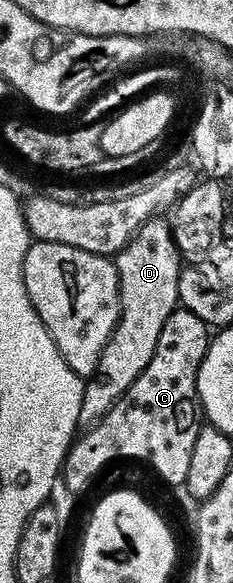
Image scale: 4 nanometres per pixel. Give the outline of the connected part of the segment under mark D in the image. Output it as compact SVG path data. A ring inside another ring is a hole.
M153 217L115 254L120 280L120 318L98 359L95 373L84 381L82 407L78 411L81 426L95 425L129 396L134 379L154 359L158 335L162 335L166 319L178 308L182 254L173 237L173 226L162 218Z

